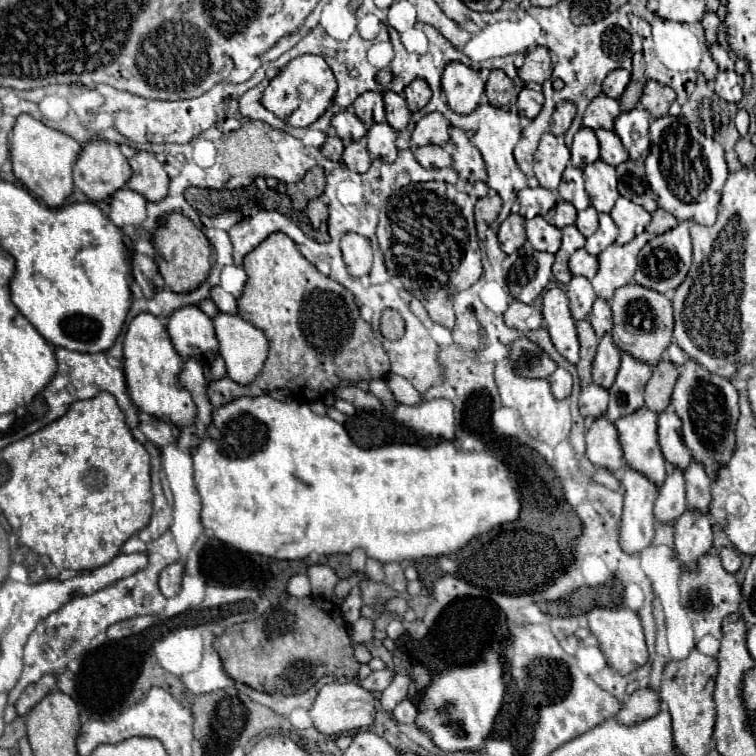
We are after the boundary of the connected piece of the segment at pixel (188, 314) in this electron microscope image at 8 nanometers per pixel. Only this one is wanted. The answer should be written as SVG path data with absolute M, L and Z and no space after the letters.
M198 306L180 308L168 318L168 334L172 338L174 348L184 360L196 358L202 364L210 366L212 350L214 356L218 354L218 340L216 336L212 340L212 332L212 320Z

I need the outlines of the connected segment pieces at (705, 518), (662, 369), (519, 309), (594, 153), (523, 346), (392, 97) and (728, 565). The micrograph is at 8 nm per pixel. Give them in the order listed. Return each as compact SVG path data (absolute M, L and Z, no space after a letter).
M686 510L674 524L676 540L674 548L682 566L690 566L694 558L708 554L712 548L712 522L710 516L698 510Z
M660 360L654 366L652 378L648 380L644 390L646 406L650 406L650 410L654 412L662 412L670 404L676 380L678 380L678 368L670 360Z
M514 300L504 312L504 322L506 326L516 330L536 330L542 326L542 312L530 304L522 304Z
M580 128L574 136L572 144L572 160L570 164L576 168L584 168L600 158L600 146L594 130L590 128Z
M526 336L510 344L508 360L514 372L524 378L548 378L556 370L556 362Z
M384 92L384 108L386 108L386 122L394 130L404 130L410 120L410 110L406 100L396 92Z
M714 548L714 554L722 560L722 566L724 566L726 572L730 572L730 574L738 572L742 562L740 562L740 554L736 550L732 550L732 548Z

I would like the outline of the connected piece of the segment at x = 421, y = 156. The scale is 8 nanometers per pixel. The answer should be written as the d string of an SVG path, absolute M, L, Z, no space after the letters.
M434 144L416 148L416 150L414 150L414 156L416 156L416 160L418 160L424 168L428 168L428 170L432 170L432 168L446 168L446 166L452 164L448 150L442 148L442 146L434 146Z

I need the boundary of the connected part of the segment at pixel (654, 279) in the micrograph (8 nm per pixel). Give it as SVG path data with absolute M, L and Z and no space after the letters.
M678 222L678 226L674 226L672 230L664 232L664 234L658 234L654 236L638 254L638 270L636 270L636 276L634 280L640 284L640 286L646 286L646 288L652 288L660 294L666 294L670 290L676 290L686 274L688 274L688 268L692 264L692 244L690 244L690 230L688 230L688 222Z

